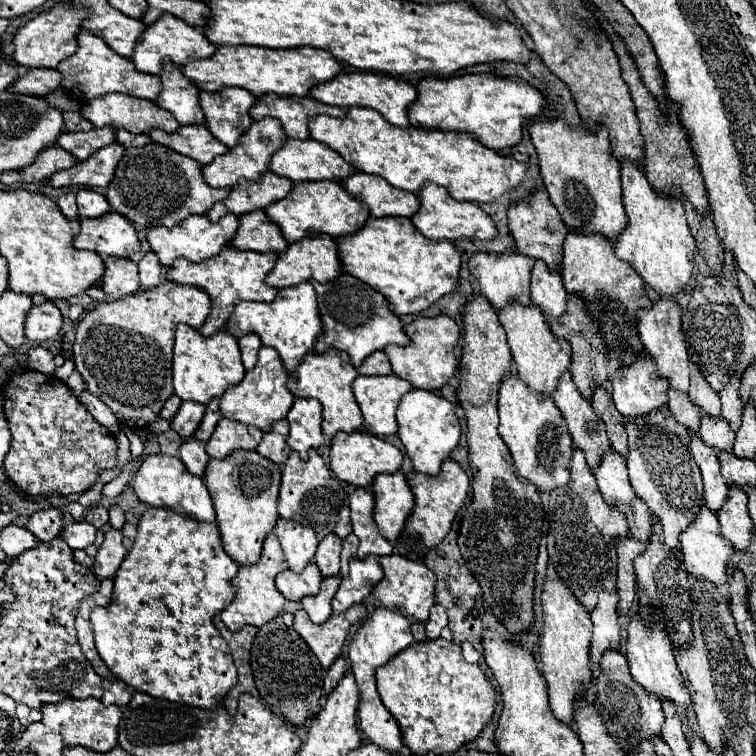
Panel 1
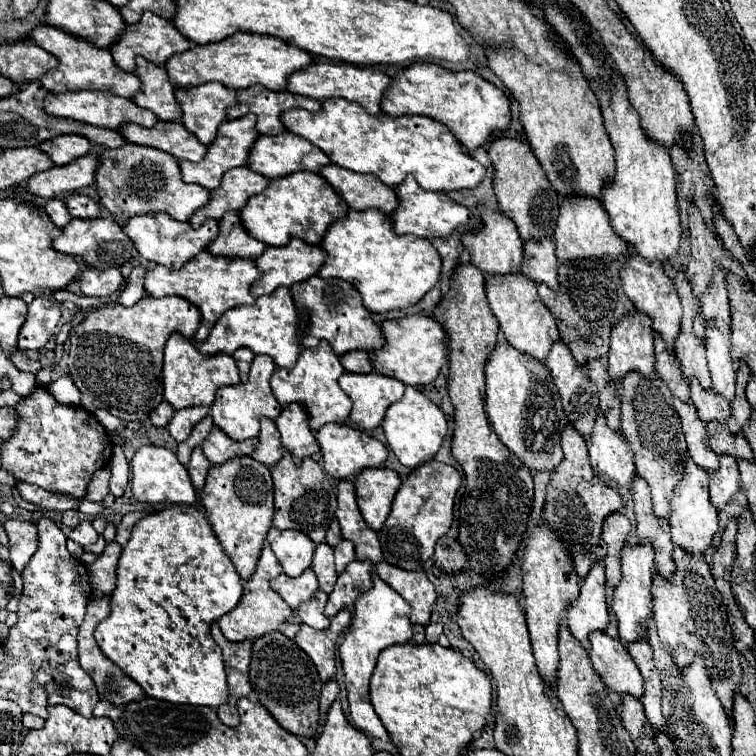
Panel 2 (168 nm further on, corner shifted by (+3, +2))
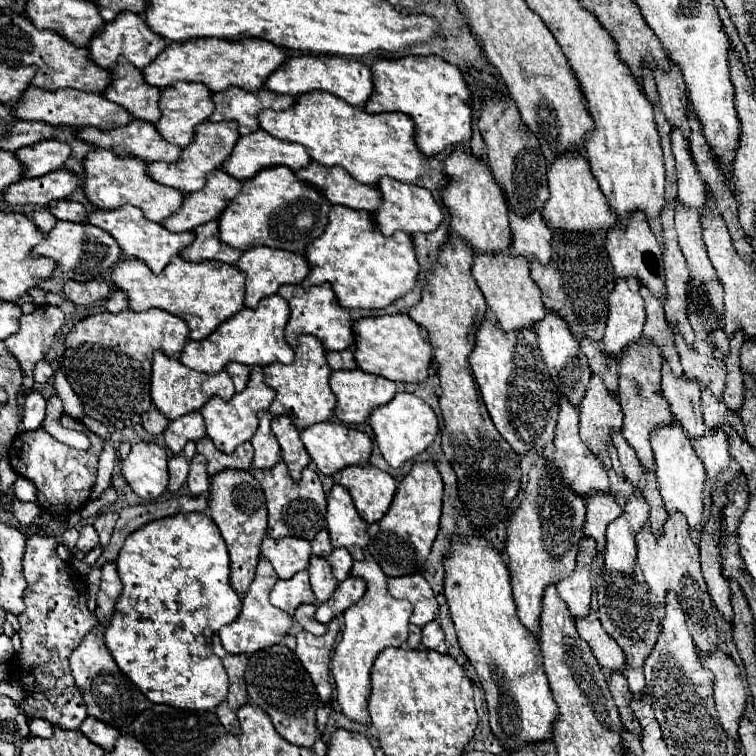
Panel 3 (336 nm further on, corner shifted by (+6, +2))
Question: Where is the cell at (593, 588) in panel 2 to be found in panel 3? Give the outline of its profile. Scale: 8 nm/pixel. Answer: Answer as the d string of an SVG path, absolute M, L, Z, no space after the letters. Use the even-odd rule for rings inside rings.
M583 537L579 543L577 569L565 581L557 583L557 593L567 603L571 617L575 619L587 617L591 613L591 593L593 593L591 569L595 555L597 555L597 543L591 537Z

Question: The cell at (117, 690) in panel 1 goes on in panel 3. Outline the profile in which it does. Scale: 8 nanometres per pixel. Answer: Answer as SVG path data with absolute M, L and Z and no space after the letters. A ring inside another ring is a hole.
M87 717L81 725L81 731L85 733L85 737L89 737L93 743L101 745L105 751L111 751L117 737L119 737L119 731L113 727L113 725L105 725L103 721L99 719L93 719L93 717Z

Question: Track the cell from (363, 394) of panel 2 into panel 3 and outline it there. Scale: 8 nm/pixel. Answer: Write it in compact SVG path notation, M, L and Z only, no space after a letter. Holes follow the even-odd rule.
M361 369L333 371L329 385L337 395L335 415L347 425L367 423L371 411L387 405L397 393L393 381Z

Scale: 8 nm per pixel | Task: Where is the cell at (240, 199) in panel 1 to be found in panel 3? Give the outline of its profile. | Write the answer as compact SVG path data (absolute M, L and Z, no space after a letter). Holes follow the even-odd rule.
M217 169L209 175L205 189L189 193L183 201L183 207L169 219L165 219L165 227L169 231L191 231L203 223L219 219L225 207L241 193L243 183L231 177L227 171Z

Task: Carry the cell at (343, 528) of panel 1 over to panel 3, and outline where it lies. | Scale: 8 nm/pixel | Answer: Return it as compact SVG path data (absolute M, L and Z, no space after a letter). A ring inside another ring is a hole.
M323 529L323 531L313 539L313 555L327 557L331 551L333 551L333 545L331 545L331 539L329 539L329 531Z

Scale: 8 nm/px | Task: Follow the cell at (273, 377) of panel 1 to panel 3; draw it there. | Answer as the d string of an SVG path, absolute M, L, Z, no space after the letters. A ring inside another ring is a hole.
M255 365L251 369L249 383L247 383L247 387L241 393L235 393L233 399L229 399L229 401L223 401L221 397L211 397L203 405L201 415L205 419L207 437L215 443L215 447L219 451L223 451L223 453L235 451L237 445L249 441L255 435L255 431L257 431L257 411L269 409L269 405L273 403L273 399L275 399L275 393L273 393L271 387L265 385L265 381L263 381L263 369L259 365Z

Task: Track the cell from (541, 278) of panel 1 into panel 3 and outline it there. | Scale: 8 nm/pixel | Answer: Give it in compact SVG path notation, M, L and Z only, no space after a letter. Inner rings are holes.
M513 211L509 213L513 243L509 253L513 257L523 255L525 259L537 259L543 265L551 261L551 231L545 225L541 213L531 213L529 217L517 217Z

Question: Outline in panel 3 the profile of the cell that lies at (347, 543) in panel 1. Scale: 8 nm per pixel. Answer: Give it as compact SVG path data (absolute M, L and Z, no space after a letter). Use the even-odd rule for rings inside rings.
M345 547L333 549L333 553L327 557L327 561L333 567L333 575L337 581L345 581L345 577L349 577L351 567L353 567L353 557L349 555L349 551L345 551Z

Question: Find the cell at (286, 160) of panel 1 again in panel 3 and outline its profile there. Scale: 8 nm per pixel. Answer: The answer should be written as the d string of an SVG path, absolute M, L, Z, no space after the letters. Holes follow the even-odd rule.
M259 129L251 135L239 137L229 161L225 161L223 169L239 181L251 179L253 173L265 167L287 165L293 171L299 171L311 163L303 145L289 143L283 139L275 139L267 131Z

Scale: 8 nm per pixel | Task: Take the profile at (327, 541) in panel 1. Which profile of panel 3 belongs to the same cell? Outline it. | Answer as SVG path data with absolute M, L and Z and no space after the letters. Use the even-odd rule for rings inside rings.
M311 557L307 569L311 575L311 589L317 597L317 603L325 603L333 595L333 589L337 587L337 579L331 573L331 565L323 557Z

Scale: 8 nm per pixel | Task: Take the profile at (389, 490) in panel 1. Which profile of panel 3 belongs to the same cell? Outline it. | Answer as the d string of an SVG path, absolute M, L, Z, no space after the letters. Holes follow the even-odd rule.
M351 465L341 471L339 483L347 487L357 507L357 513L367 521L375 523L387 513L395 495L395 479L373 467L373 465Z

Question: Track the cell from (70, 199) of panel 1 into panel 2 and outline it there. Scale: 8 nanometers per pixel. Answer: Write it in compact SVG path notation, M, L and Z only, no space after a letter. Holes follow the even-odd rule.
M50 199L46 205L44 205L44 211L48 213L50 221L58 227L64 227L70 223L70 215L68 215L68 209L64 207L64 203L60 199Z

